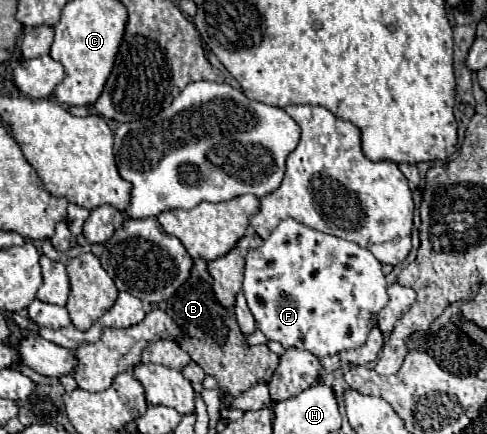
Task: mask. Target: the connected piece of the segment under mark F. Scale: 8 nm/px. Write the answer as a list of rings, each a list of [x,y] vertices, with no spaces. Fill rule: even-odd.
[[[295,219],[281,221],[261,247],[247,253],[243,293],[257,327],[269,341],[277,341],[285,349],[305,349],[315,357],[337,355],[363,345],[369,331],[377,325],[377,313],[389,301],[385,275],[373,253],[351,241],[309,229]]]

